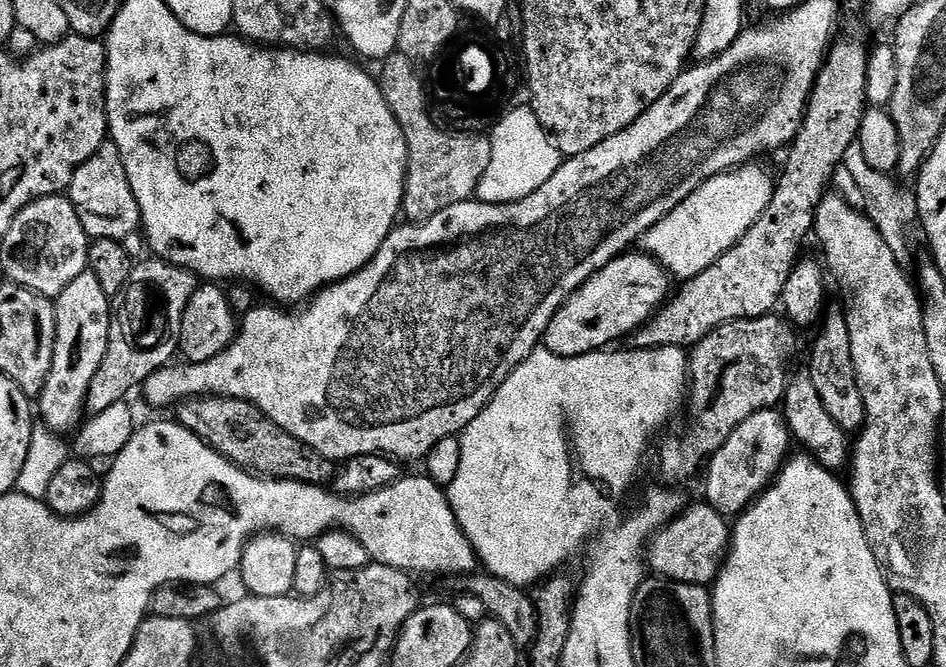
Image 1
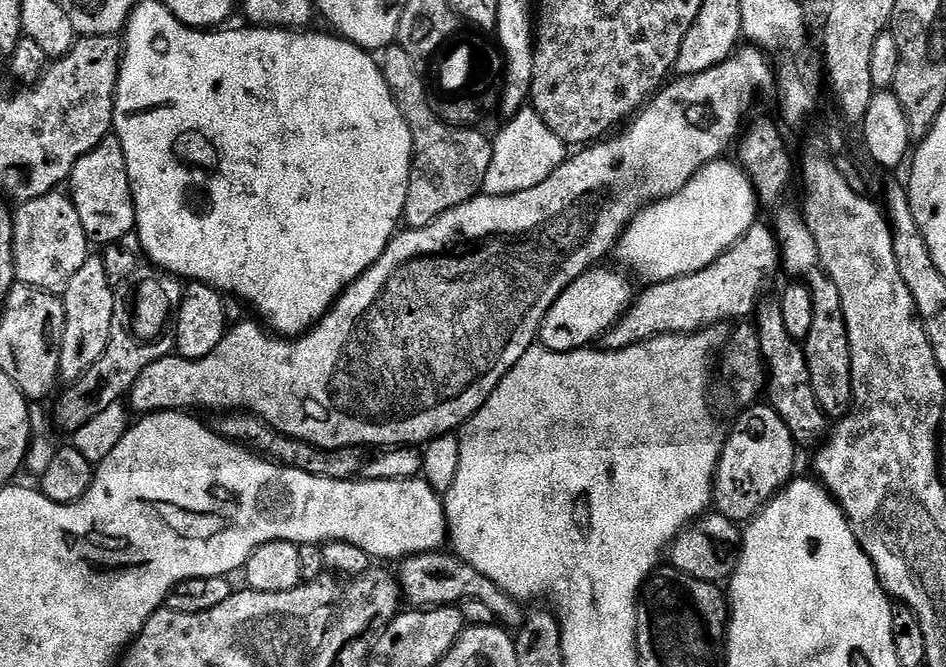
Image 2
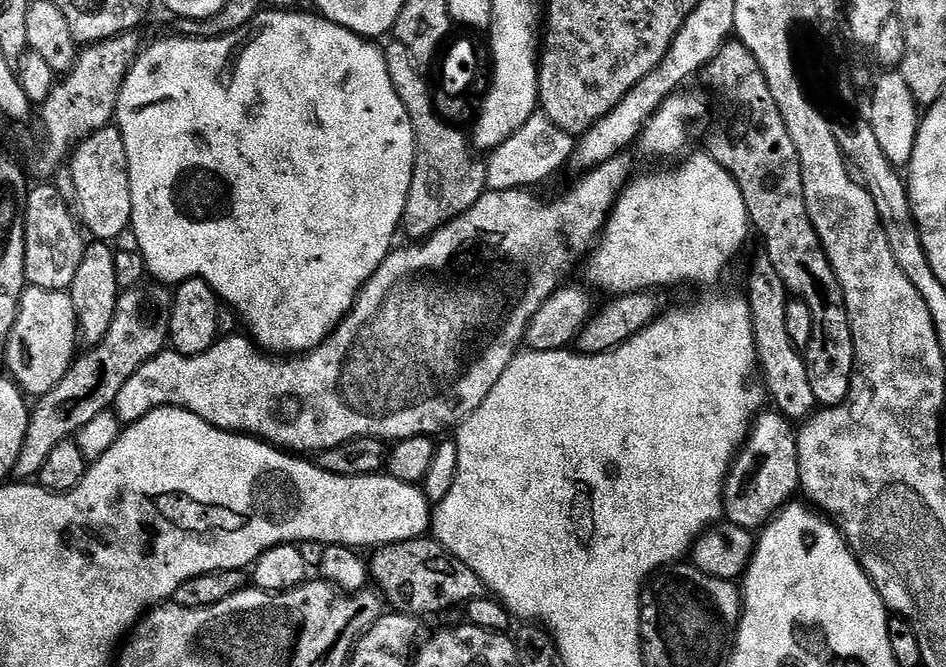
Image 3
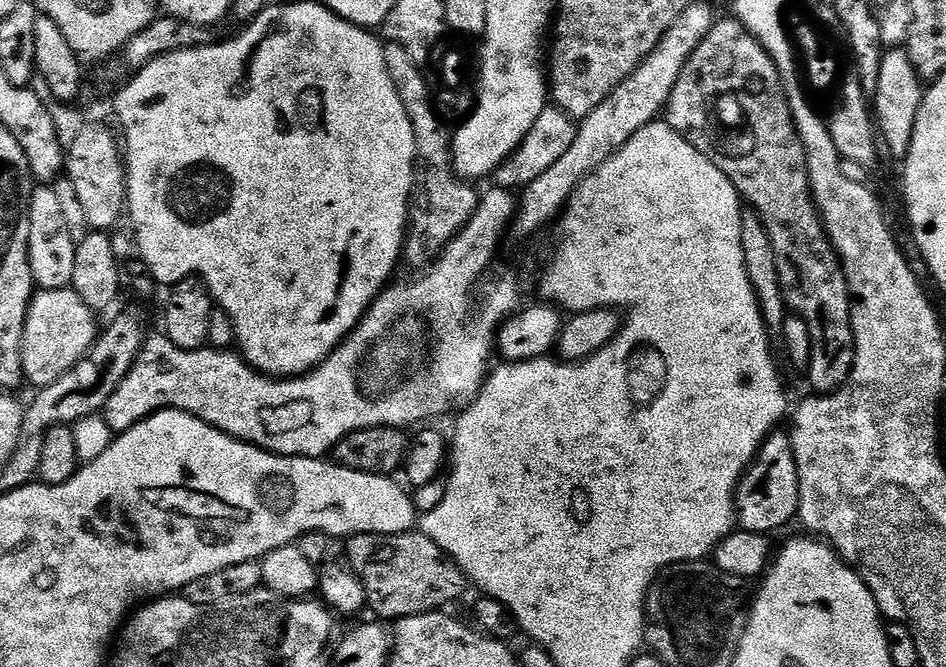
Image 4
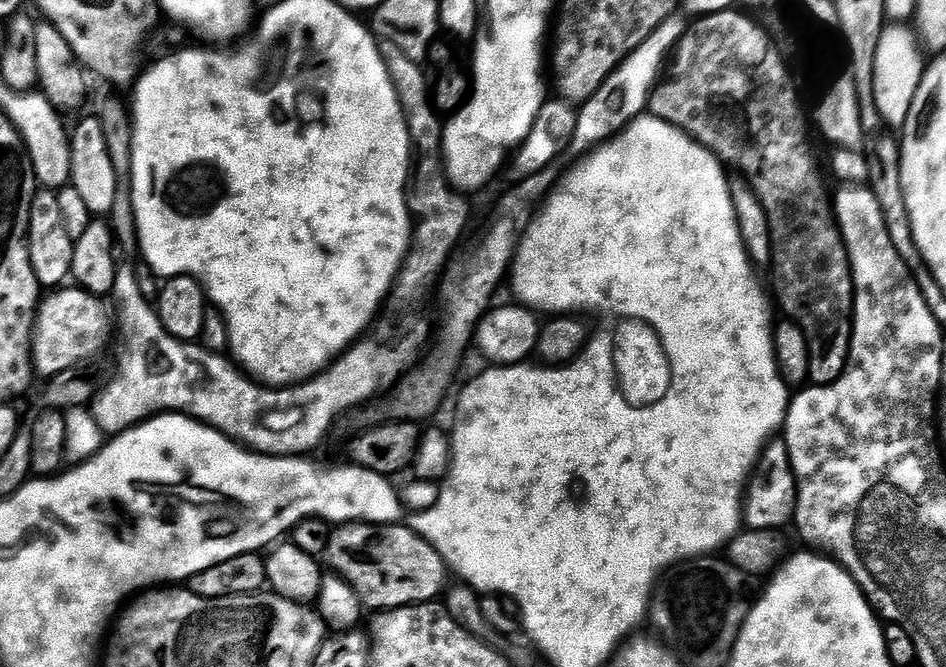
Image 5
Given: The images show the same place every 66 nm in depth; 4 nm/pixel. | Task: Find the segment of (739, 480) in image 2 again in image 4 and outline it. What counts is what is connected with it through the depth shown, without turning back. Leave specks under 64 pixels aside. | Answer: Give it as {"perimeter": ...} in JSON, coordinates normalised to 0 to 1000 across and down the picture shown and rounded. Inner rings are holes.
{"perimeter":[[[825,646],[810,655],[778,729],[778,778],[788,798],[817,801],[840,781],[846,766],[844,693],[839,687],[837,655],[832,646]]]}

